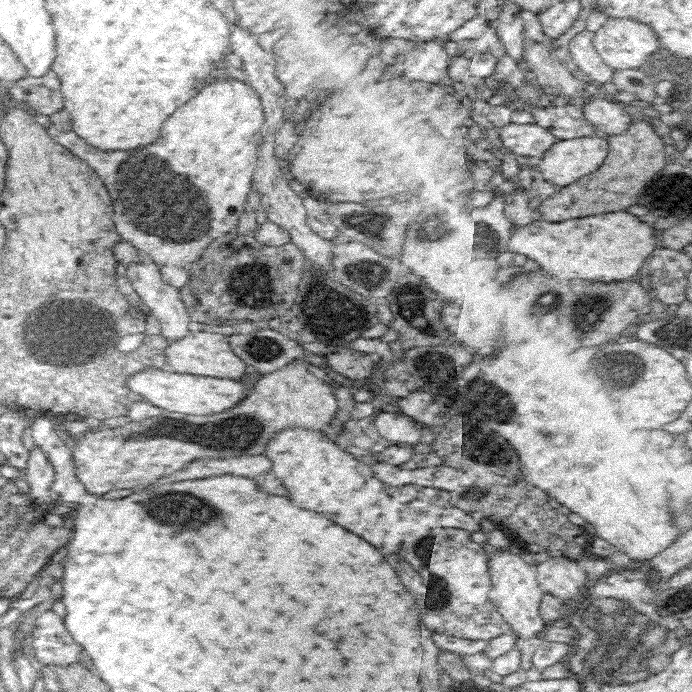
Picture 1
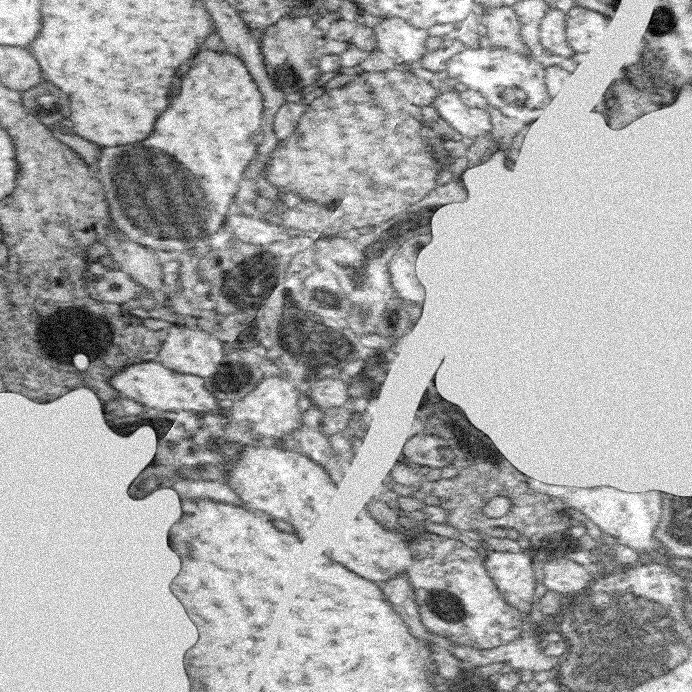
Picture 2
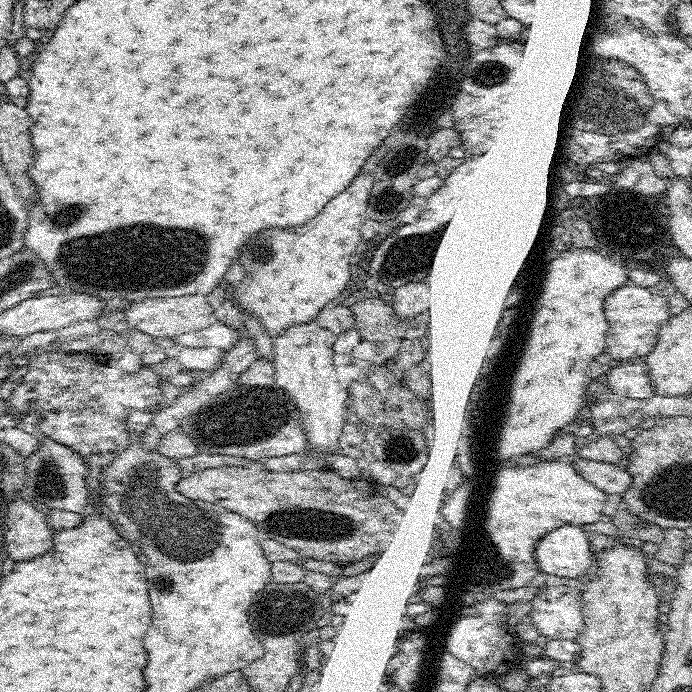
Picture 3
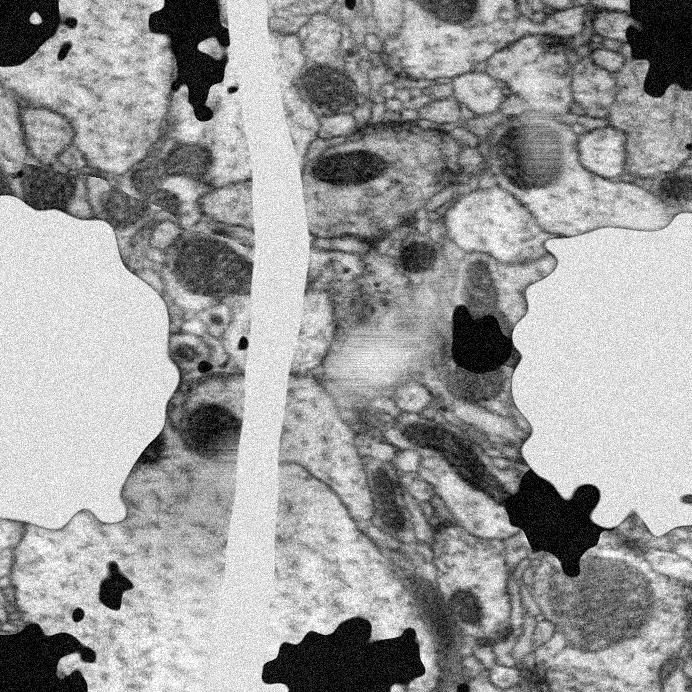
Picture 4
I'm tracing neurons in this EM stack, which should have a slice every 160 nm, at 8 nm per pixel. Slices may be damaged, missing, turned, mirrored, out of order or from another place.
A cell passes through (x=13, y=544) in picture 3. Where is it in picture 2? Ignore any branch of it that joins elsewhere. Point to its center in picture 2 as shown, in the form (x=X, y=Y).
(x=15, y=67)

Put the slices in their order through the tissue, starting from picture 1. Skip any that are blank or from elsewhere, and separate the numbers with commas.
1, 2, 4, 3

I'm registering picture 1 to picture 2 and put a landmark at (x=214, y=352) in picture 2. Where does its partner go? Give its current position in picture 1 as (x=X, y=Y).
(x=214, y=351)

